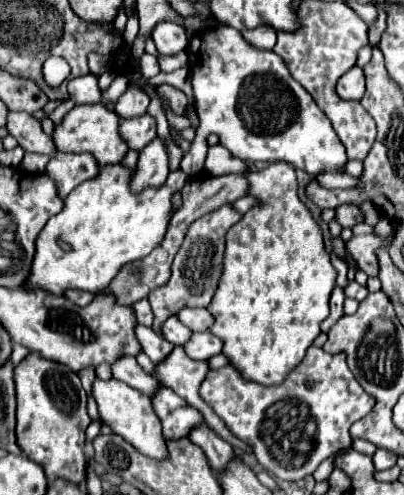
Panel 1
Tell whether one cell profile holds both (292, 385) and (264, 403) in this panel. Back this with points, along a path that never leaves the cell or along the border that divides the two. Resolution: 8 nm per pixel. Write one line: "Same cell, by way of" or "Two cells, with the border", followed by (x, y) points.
Same cell, by way of (278, 396)

